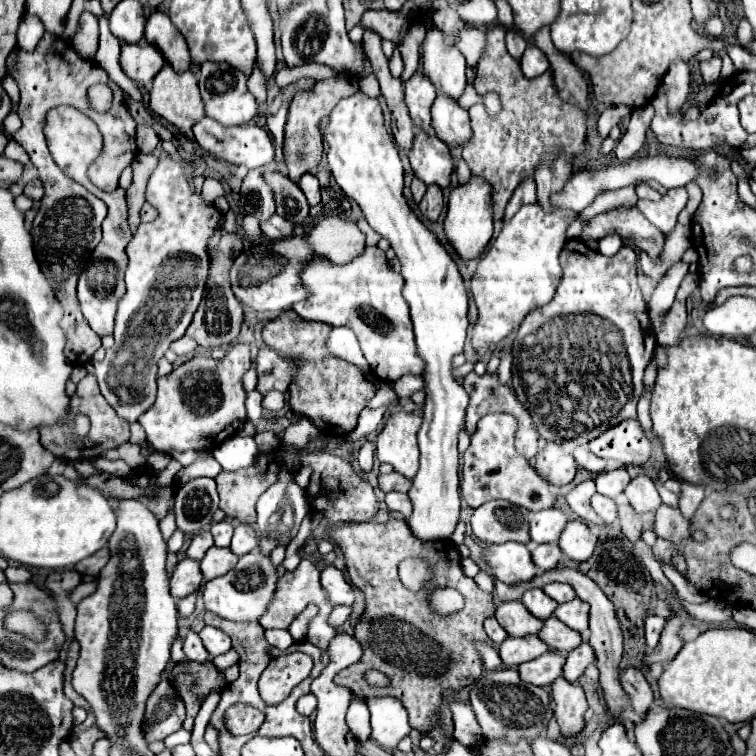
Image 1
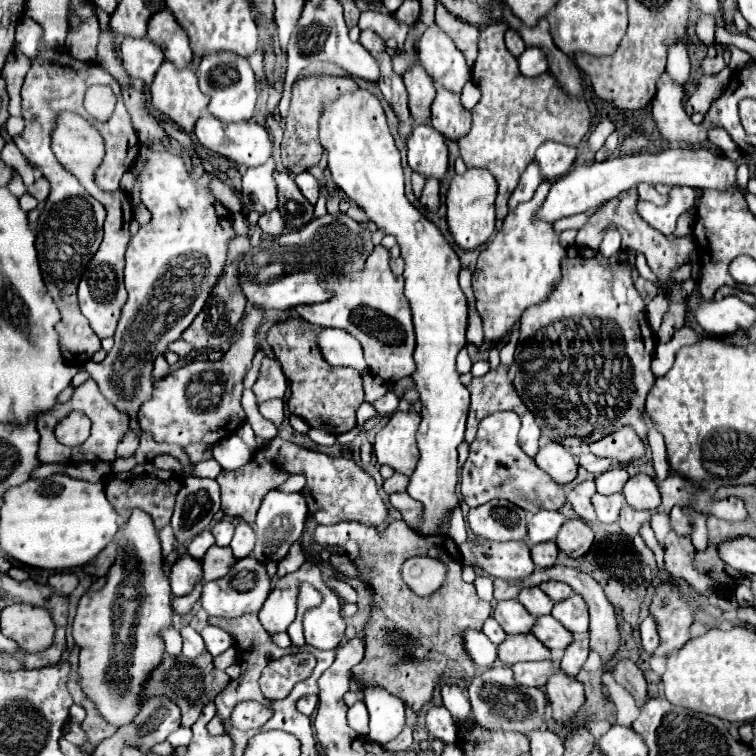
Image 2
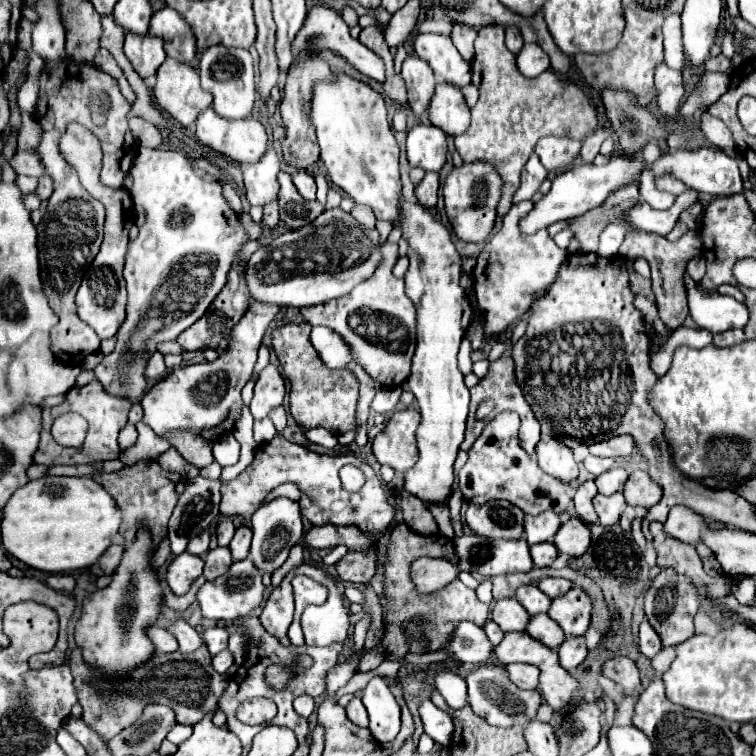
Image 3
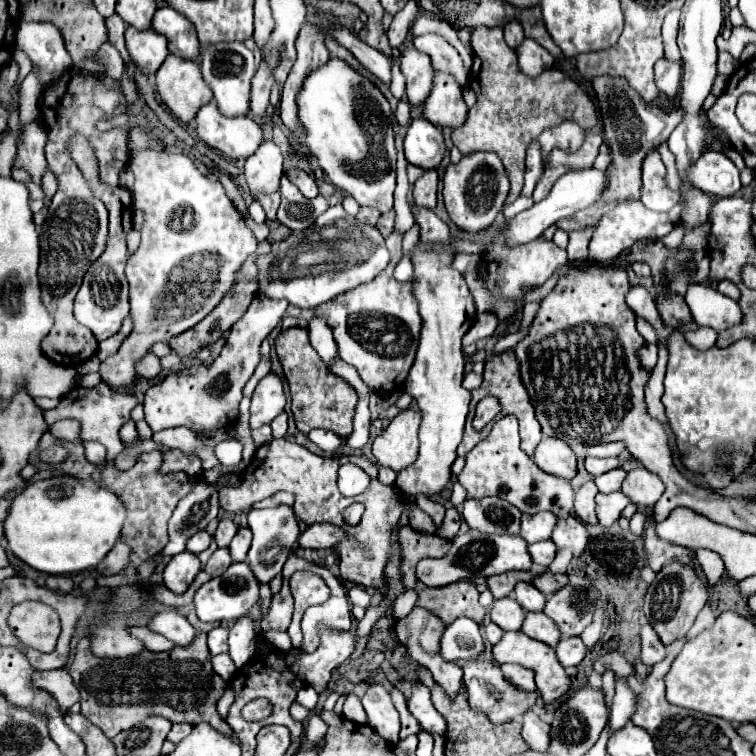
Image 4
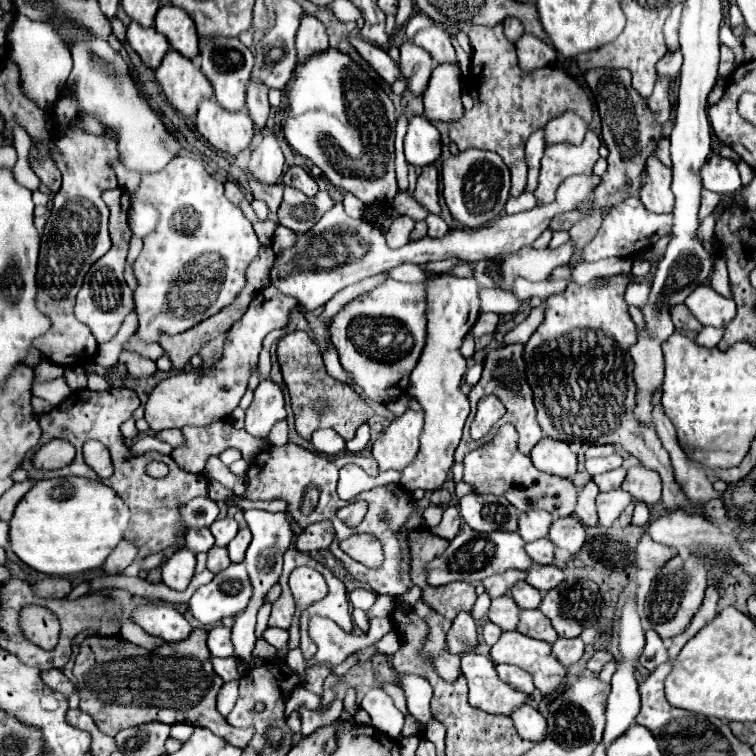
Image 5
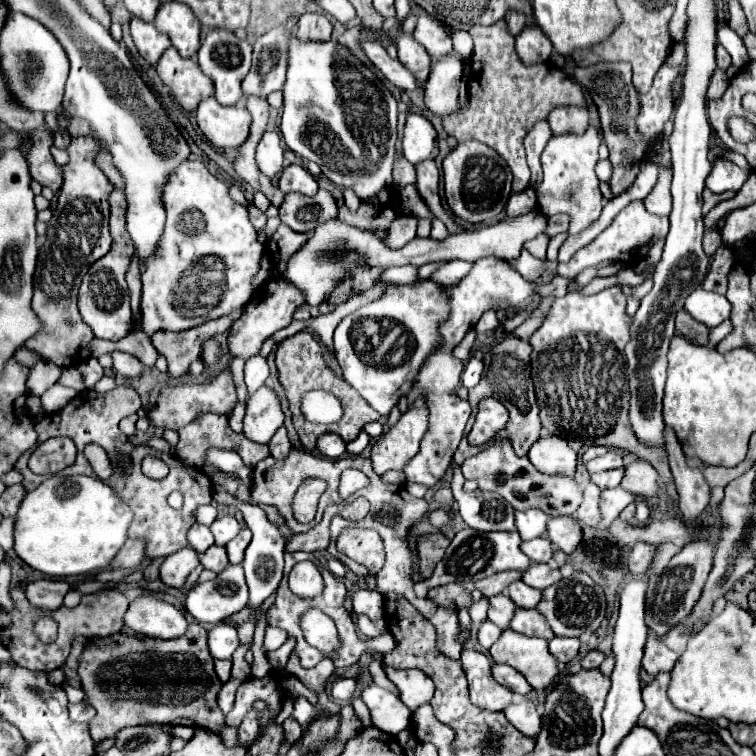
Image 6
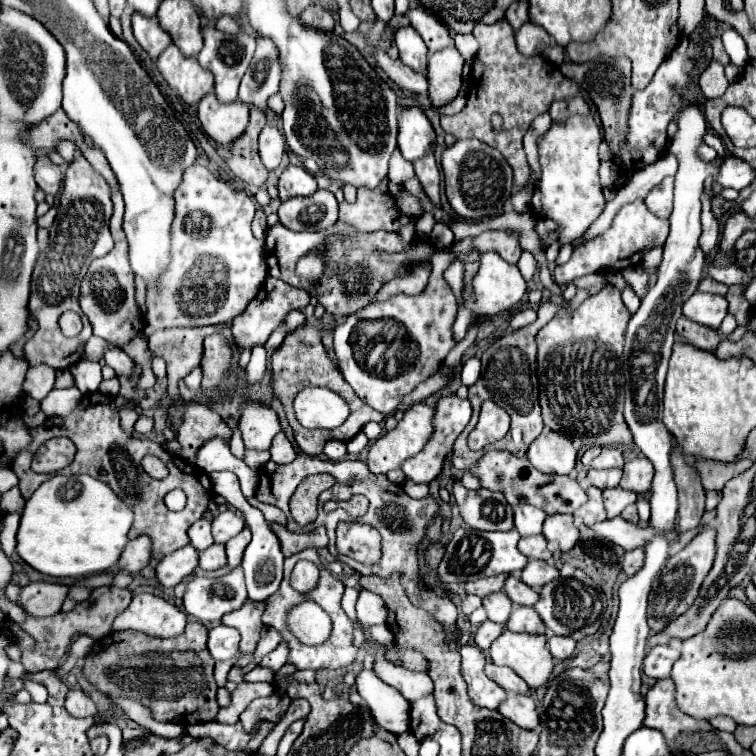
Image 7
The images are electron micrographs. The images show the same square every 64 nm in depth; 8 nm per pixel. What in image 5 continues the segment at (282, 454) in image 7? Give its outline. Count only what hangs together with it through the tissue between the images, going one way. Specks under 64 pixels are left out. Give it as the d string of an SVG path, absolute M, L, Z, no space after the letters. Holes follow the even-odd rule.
M286 420L278 422L276 428L272 428L270 436L268 436L268 444L270 446L284 446L288 442L288 426L286 426Z

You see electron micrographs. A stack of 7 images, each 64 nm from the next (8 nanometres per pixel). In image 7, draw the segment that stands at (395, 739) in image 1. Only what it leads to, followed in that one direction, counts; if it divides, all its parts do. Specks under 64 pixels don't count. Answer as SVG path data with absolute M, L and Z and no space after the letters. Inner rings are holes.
M360 670L356 674L356 688L372 710L376 724L392 734L404 734L410 730L410 702L392 686L384 684L372 670Z

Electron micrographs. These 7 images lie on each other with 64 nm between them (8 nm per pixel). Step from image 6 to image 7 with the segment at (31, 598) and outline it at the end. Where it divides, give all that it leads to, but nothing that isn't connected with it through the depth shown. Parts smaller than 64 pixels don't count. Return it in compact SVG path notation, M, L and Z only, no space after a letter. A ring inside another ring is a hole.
M34 582L22 588L18 602L28 616L46 618L46 616L54 616L60 612L60 606L66 594L68 594L68 586Z

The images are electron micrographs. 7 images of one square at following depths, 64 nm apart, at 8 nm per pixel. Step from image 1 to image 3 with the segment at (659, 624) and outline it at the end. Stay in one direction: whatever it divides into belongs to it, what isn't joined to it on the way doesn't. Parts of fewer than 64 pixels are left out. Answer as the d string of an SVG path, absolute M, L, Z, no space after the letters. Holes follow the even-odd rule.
M644 620L644 622L640 624L640 652L642 652L646 658L654 658L660 650L662 650L662 644L660 644L658 634L656 634L654 628Z

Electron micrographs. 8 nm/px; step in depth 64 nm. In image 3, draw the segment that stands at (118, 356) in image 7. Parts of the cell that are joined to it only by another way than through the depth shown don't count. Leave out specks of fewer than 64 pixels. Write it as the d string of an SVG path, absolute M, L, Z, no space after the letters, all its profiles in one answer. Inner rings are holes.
M154 352L154 354L150 356L148 364L146 364L146 378L158 378L158 376L164 374L164 370L166 370L166 366L164 366L162 354Z

